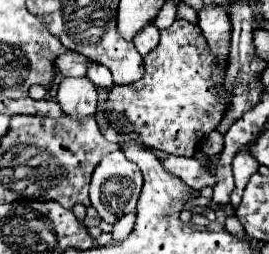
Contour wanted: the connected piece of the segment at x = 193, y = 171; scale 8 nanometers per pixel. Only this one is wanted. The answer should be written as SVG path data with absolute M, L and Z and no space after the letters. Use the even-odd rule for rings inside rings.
M168 153L160 161L168 173L180 177L190 189L198 191L202 187L214 185L214 175L198 159L188 159L188 157L178 157L178 155Z

